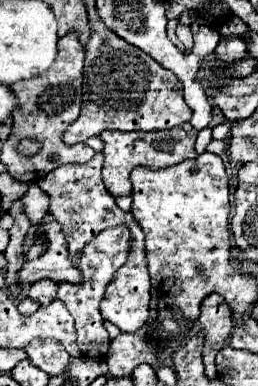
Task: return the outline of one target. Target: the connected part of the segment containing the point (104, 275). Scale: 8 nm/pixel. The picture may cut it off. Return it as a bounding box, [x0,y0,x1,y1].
[58,225,130,359]

